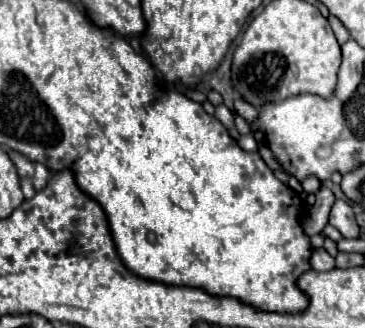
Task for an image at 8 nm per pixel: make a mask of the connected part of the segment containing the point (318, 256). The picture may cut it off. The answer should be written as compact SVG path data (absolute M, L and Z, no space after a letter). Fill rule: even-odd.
M323 248L311 254L311 268L313 270L331 270L335 268L335 258L331 258Z

